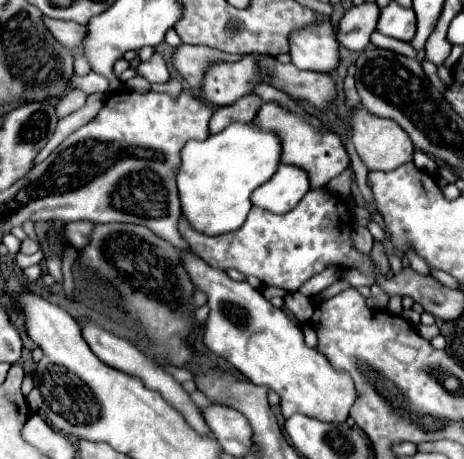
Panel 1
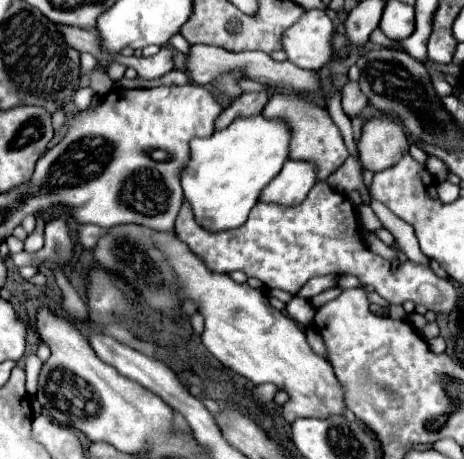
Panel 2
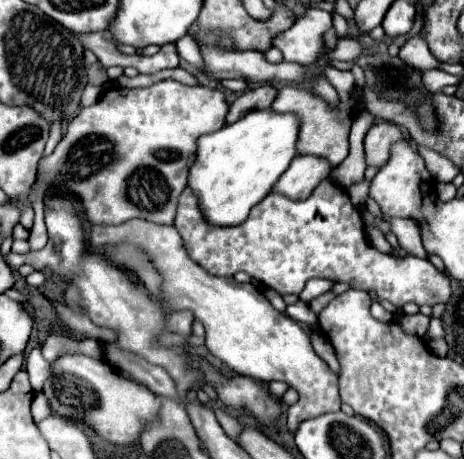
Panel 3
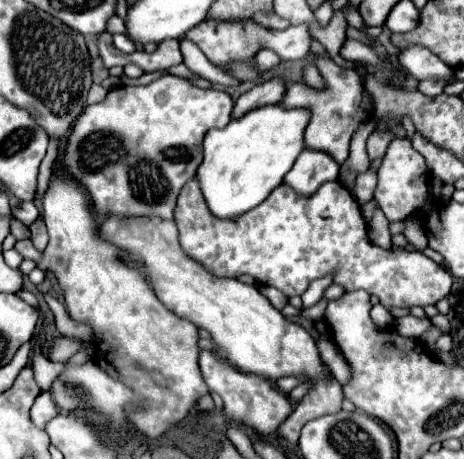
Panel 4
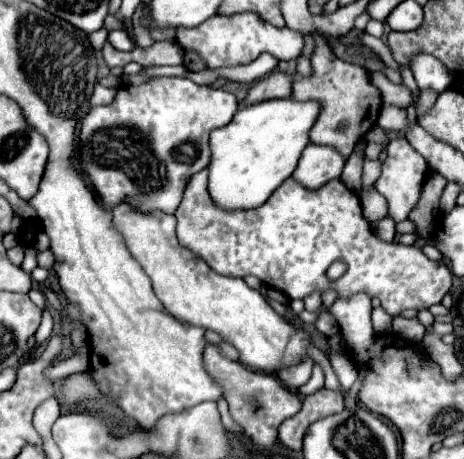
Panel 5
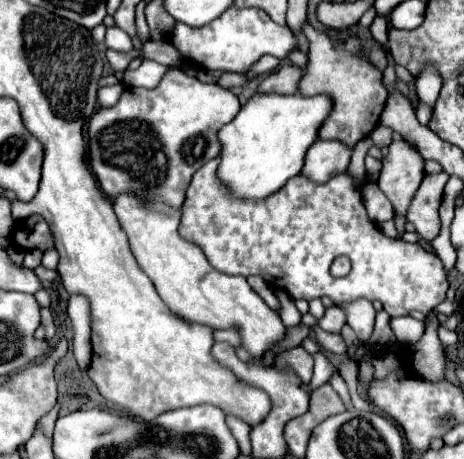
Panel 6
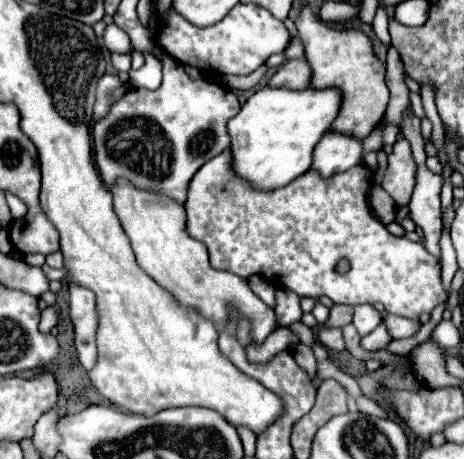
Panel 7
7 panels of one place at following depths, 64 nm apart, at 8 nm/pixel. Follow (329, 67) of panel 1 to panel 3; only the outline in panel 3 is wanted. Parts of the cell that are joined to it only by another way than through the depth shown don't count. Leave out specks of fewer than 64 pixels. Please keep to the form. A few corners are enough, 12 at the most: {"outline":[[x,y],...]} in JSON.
{"outline":[[308,8],[276,36],[284,60],[314,64],[324,52],[332,18]]}

